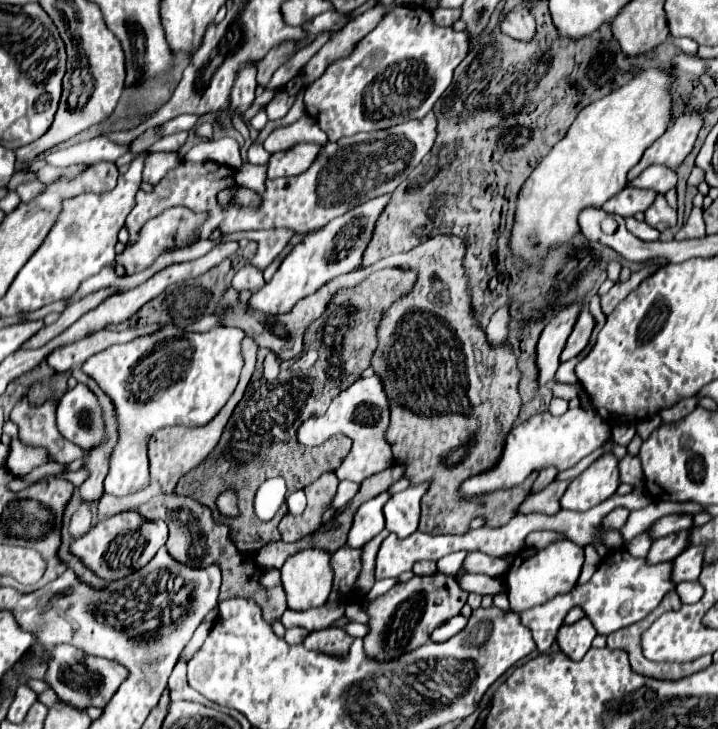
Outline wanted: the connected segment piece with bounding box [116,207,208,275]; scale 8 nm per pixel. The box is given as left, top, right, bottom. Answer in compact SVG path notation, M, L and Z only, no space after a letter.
M172 207L172 209L166 209L160 215L156 215L150 221L144 223L144 227L138 233L138 241L136 243L128 243L124 247L124 251L116 255L116 263L124 265L128 275L140 273L140 271L152 267L154 261L160 255L170 253L170 251L176 251L176 249L184 249L184 247L190 247L192 243L196 243L198 241L198 231L206 223L206 219L208 219L206 213L196 213L196 211L190 211L188 207Z

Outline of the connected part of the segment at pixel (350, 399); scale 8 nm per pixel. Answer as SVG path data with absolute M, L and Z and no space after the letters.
M372 375L368 379L354 381L346 391L342 391L332 403L330 409L320 417L310 417L302 423L298 429L298 441L305 446L319 446L331 435L342 433L348 435L354 445L350 455L344 459L344 463L336 469L338 479L350 479L354 483L362 483L366 477L386 469L392 463L392 451L390 445L384 439L384 431L390 421L390 409L386 403L386 395L382 391L382 383L378 383L378 377Z

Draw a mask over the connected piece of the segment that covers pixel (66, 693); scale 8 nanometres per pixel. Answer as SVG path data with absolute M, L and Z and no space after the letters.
M58 645L54 649L54 659L50 661L46 681L52 685L52 689L74 707L104 707L108 699L116 693L116 689L126 681L128 669L120 663L110 663L108 659L86 655L84 651L70 647L70 645Z

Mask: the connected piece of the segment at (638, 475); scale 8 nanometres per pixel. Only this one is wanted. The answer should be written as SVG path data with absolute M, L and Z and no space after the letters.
M624 457L624 459L620 459L618 467L620 467L620 481L622 483L630 483L632 487L644 485L644 475L642 475L642 467L640 467L638 457Z

